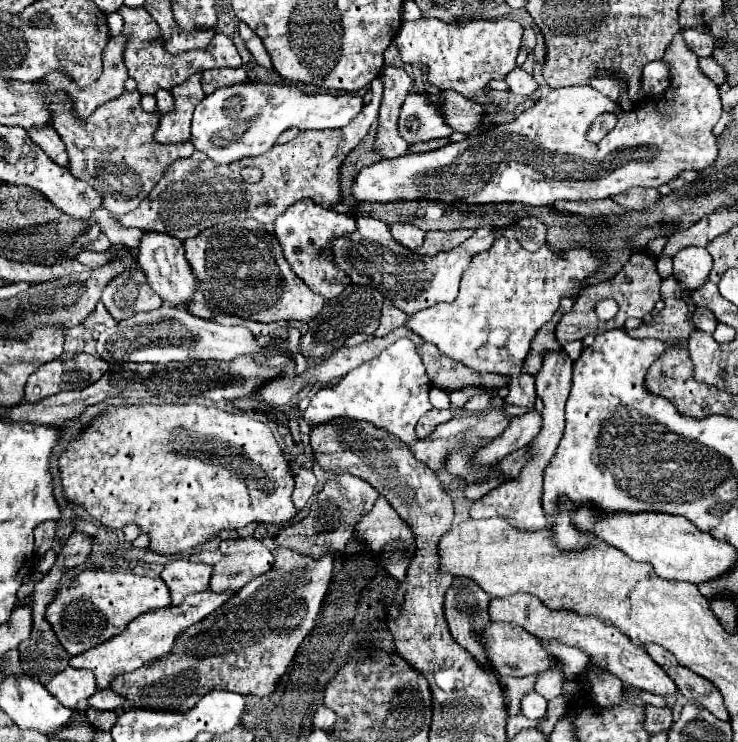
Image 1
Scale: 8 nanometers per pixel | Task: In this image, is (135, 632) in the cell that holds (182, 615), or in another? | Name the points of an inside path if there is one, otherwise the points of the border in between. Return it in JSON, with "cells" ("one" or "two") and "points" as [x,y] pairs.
{"cells":"one","points":[[159,619]]}

